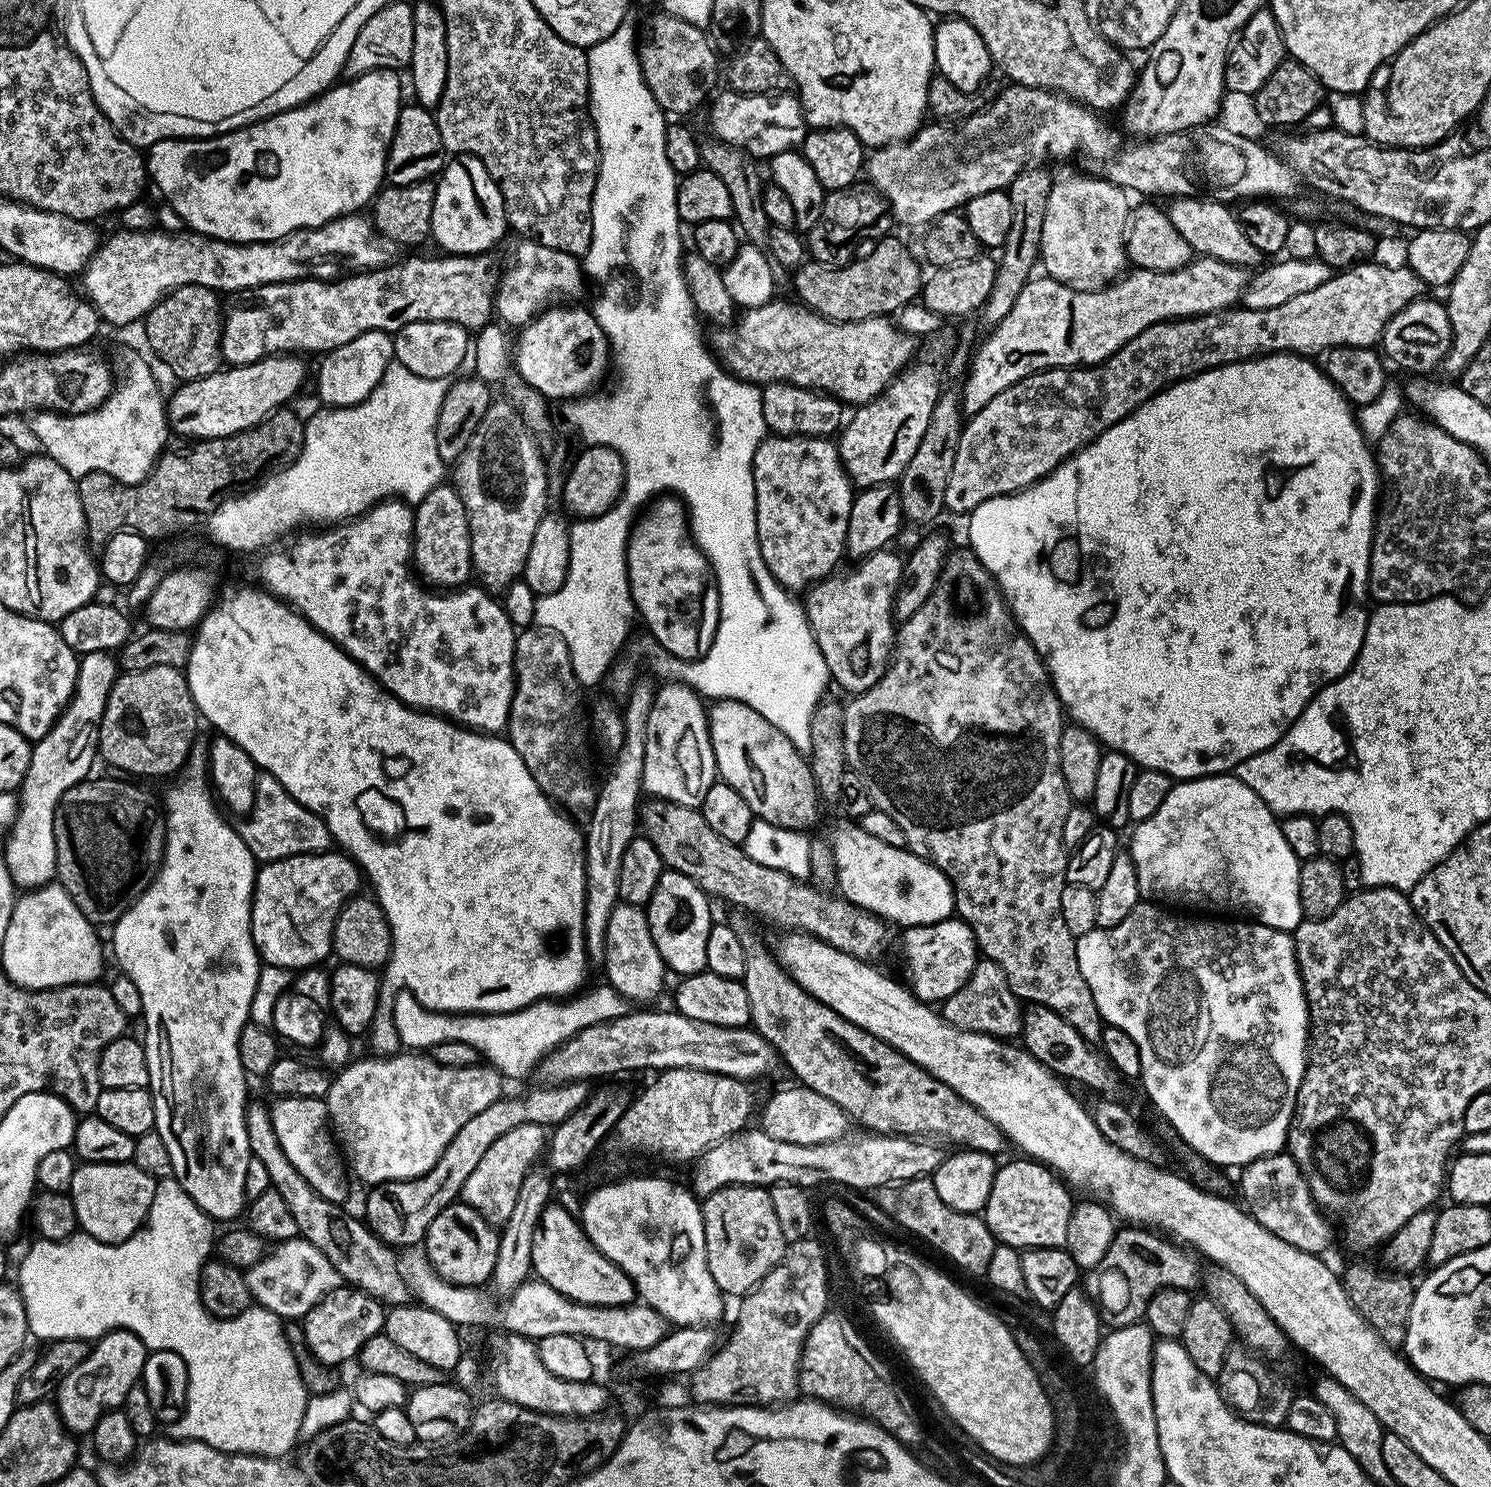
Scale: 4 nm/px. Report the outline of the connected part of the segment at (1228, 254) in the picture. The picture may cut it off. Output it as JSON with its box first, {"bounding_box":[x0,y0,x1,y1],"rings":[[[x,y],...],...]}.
{"bounding_box":[1166,195,1262,269],"rings":[[[1195,195],[1181,196],[1173,199],[1169,203],[1172,205],[1167,205],[1166,208],[1174,230],[1178,230],[1178,234],[1182,234],[1182,238],[1186,238],[1186,242],[1190,242],[1193,253],[1209,256],[1222,262],[1230,262],[1240,268],[1251,269],[1252,264],[1259,265],[1262,253],[1258,250],[1258,246],[1250,243],[1250,238],[1246,238],[1246,233],[1243,232],[1240,225],[1239,215],[1235,211],[1231,212],[1232,208],[1219,199],[1196,199]]]}

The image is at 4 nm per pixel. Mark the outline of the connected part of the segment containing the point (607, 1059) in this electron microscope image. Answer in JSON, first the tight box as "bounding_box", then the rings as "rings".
{"bounding_box":[538,1010,778,1086],"rings":[[[629,1010],[616,1020],[608,1020],[605,1024],[595,1024],[586,1030],[570,1037],[565,1044],[553,1048],[538,1065],[539,1083],[544,1086],[554,1084],[572,1084],[575,1080],[593,1082],[599,1076],[616,1076],[619,1072],[636,1072],[639,1068],[693,1068],[717,1072],[730,1078],[738,1078],[745,1082],[753,1082],[764,1076],[778,1064],[778,1053],[768,1041],[764,1040],[751,1027],[727,1028],[714,1026],[706,1022],[698,1022],[686,1018],[682,1013],[669,1012],[636,1012]]]}

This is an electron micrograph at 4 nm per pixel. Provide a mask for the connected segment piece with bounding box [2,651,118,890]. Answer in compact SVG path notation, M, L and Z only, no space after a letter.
M87 652L79 661L79 674L72 691L72 699L64 707L63 714L56 719L56 725L41 740L32 746L30 770L26 770L26 778L18 789L18 807L11 828L7 829L2 855L6 858L6 870L10 870L13 885L20 890L42 888L56 880L56 847L54 846L54 814L62 794L75 784L89 779L93 775L92 763L98 760L100 743L100 723L106 710L106 702L110 698L110 690L118 675L117 659L109 652Z

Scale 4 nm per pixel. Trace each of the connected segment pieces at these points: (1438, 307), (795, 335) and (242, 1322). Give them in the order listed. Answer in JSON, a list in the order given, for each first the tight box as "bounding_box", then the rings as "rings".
[{"bounding_box":[1382,298,1452,374],"rings":[[[1417,298],[1410,306],[1406,306],[1384,327],[1382,352],[1389,361],[1392,360],[1400,368],[1412,372],[1408,374],[1432,374],[1444,363],[1444,356],[1452,345],[1452,327],[1448,317],[1448,309],[1436,300]]]},{"bounding_box":[710,298,917,406],"rings":[[[773,298],[769,304],[743,309],[731,326],[716,330],[712,340],[710,336],[711,347],[720,363],[739,380],[747,380],[749,384],[757,386],[774,382],[793,384],[799,388],[827,392],[845,405],[859,406],[870,403],[875,396],[880,396],[917,355],[917,337],[900,331],[889,317],[875,316],[858,322],[825,320],[799,303],[787,304],[780,299]]]},{"bounding_box":[14,1178,310,1458],"rings":[[[160,1178],[156,1180],[156,1193],[154,1194],[154,1202],[148,1211],[146,1226],[141,1226],[129,1240],[124,1240],[121,1244],[103,1244],[101,1240],[95,1240],[93,1236],[87,1234],[77,1234],[71,1236],[68,1240],[33,1239],[34,1242],[29,1246],[28,1253],[21,1258],[20,1269],[17,1270],[16,1277],[14,1277],[26,1306],[28,1330],[35,1339],[37,1336],[38,1339],[44,1340],[43,1342],[54,1340],[87,1340],[95,1342],[108,1332],[113,1332],[115,1328],[125,1328],[126,1331],[134,1333],[144,1343],[145,1348],[149,1350],[170,1350],[174,1354],[178,1354],[178,1358],[182,1358],[182,1362],[186,1362],[186,1370],[188,1371],[186,1410],[182,1414],[182,1418],[178,1418],[172,1424],[167,1425],[166,1432],[171,1439],[197,1440],[206,1446],[214,1446],[223,1452],[241,1452],[247,1456],[284,1458],[284,1455],[292,1447],[294,1447],[293,1449],[297,1447],[296,1439],[301,1439],[300,1427],[302,1426],[302,1418],[306,1414],[306,1406],[310,1397],[302,1378],[298,1374],[298,1362],[294,1358],[292,1348],[288,1345],[288,1339],[284,1333],[285,1321],[275,1316],[270,1310],[259,1306],[247,1308],[241,1316],[232,1316],[229,1320],[219,1320],[217,1316],[211,1316],[204,1309],[204,1303],[200,1300],[200,1270],[214,1252],[214,1232],[212,1236],[212,1227],[214,1227],[212,1217],[196,1205],[194,1198],[190,1198],[190,1194],[186,1194],[186,1190],[176,1179]]]}]

